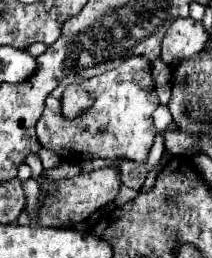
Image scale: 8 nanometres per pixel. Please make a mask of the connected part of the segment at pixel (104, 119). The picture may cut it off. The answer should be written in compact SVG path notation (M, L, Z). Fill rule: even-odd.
M132 56L122 64L122 70L112 70L90 80L70 78L62 88L56 88L46 98L46 108L36 122L36 134L44 148L56 152L62 160L80 164L92 158L128 158L144 162L146 154L154 142L156 130L152 130L152 112L158 108L158 96L154 92L154 82L150 78L150 62L144 56ZM78 84L88 88L92 96L92 106L80 116L68 120L62 116L62 96L64 86Z

